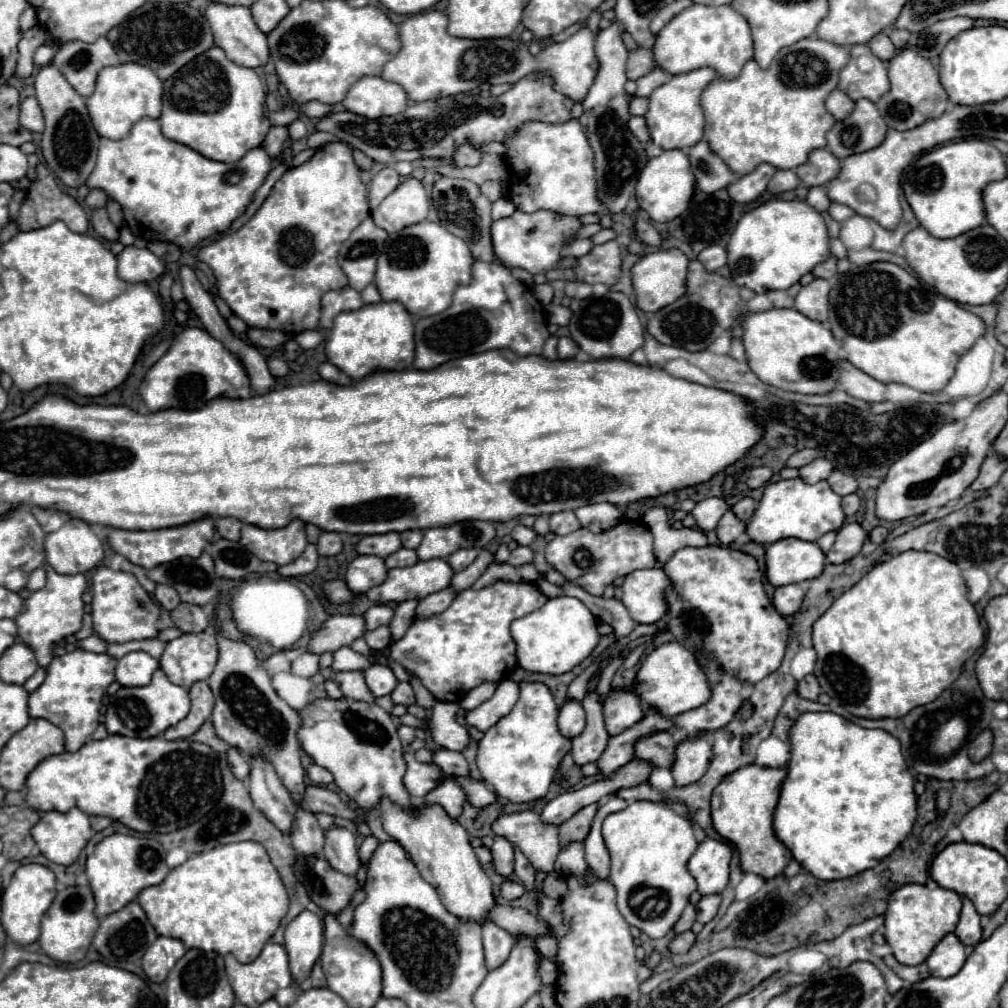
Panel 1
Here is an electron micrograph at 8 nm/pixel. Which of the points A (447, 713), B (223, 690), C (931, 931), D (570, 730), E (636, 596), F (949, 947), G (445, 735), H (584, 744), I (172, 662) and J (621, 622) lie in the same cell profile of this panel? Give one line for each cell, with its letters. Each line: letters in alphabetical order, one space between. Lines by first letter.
A G
B
C
D
E
F
H
I
J

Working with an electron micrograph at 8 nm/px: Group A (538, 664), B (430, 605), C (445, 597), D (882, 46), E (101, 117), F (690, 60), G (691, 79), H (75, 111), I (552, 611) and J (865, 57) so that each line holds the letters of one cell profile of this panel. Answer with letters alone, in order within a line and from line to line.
A I
B C
D
E
F
G
H
J

